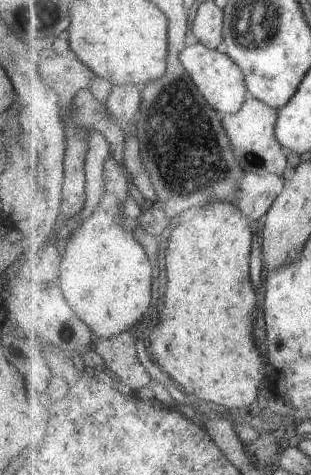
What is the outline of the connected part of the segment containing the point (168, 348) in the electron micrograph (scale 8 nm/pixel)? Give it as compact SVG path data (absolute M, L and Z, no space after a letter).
M217 201L217 202L211 202L209 204L205 204L205 207L203 209L199 208L199 211L196 213L193 213L189 216L188 219L185 219L183 221L184 223L181 223L177 229L175 228L175 231L167 231L168 235L168 245L169 245L169 251L167 251L167 271L169 271L169 291L167 291L167 307L165 307L165 311L161 313L161 305L160 305L160 319L155 323L155 328L151 332L150 341L151 344L149 347L151 347L150 353L153 355L154 361L157 361L158 366L162 371L165 371L171 380L174 383L179 384L181 386L186 395L190 397L191 399L195 399L197 402L200 402L201 400L204 400L208 404L215 403L222 405L224 408L231 409L239 409L239 407L247 407L248 405L251 405L257 397L259 397L259 387L261 387L261 383L263 383L263 380L265 380L265 373L263 373L263 357L261 357L261 353L259 353L259 349L257 349L257 343L255 343L255 335L253 335L253 325L255 325L255 311L257 311L257 295L255 295L255 291L253 291L253 285L251 285L251 267L255 267L257 265L257 250L255 248L255 235L253 234L253 229L249 227L249 221L245 219L245 215L241 213L241 209L237 207L236 203L233 202L227 202L227 201Z

